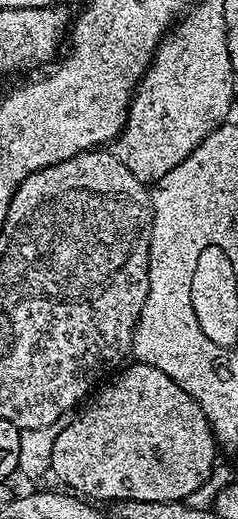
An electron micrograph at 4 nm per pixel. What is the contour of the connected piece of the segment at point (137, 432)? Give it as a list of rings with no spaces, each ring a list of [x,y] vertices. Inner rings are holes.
[[[128,364],[120,368],[111,379],[107,386],[104,384],[94,394],[95,402],[79,418],[76,416],[72,419],[69,427],[61,431],[61,435],[57,435],[51,473],[59,476],[68,485],[64,485],[68,490],[96,502],[186,502],[188,495],[197,491],[205,479],[209,479],[217,464],[217,442],[205,411],[201,411],[198,403],[176,381],[169,379],[165,371],[152,365]]]

